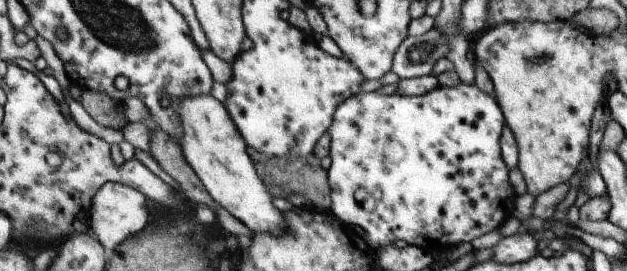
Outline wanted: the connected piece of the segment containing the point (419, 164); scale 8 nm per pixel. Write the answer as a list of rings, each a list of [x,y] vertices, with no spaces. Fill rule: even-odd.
[[[463,81],[457,87],[438,86],[435,90],[425,93],[423,96],[379,95],[379,93],[362,93],[353,95],[345,101],[336,112],[329,132],[332,136],[330,154],[332,164],[328,171],[328,183],[330,184],[331,211],[345,225],[356,229],[364,241],[373,251],[392,245],[397,240],[404,240],[408,245],[421,247],[427,254],[441,255],[453,251],[458,244],[473,242],[483,235],[496,231],[515,209],[515,201],[518,198],[517,191],[511,184],[511,173],[502,157],[502,134],[506,129],[504,111],[496,97],[487,95],[477,85],[467,84]],[[357,189],[367,190],[376,200],[376,208],[373,212],[365,211],[365,207],[355,199]]]

